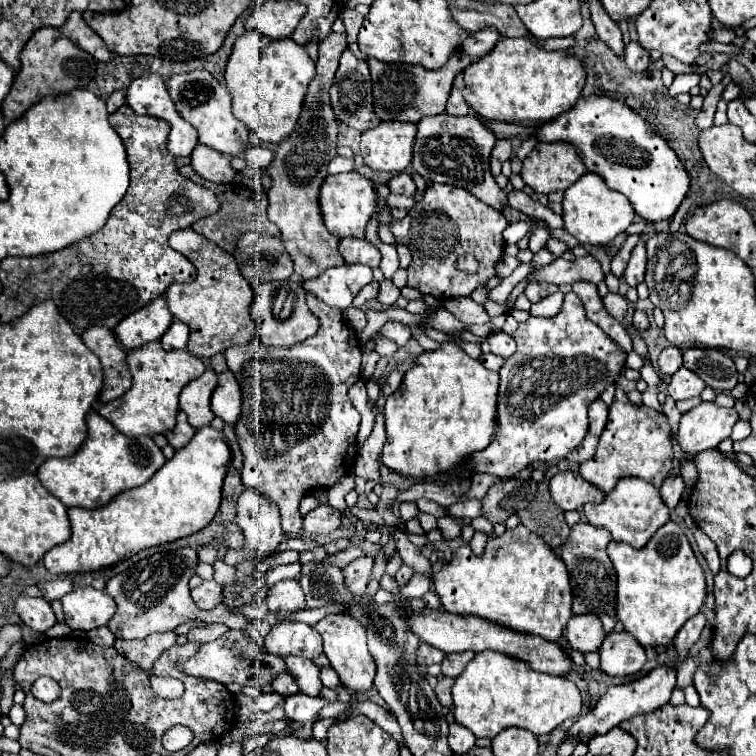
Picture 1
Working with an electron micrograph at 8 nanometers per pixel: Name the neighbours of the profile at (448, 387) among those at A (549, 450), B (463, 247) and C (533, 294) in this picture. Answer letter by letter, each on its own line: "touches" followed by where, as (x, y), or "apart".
A: touches (495, 420)
B: apart
C: apart

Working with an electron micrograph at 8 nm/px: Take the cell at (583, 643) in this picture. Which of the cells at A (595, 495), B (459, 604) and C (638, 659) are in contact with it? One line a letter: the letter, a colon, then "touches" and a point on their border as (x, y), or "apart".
A: apart
B: touches (566, 624)
C: touches (602, 642)

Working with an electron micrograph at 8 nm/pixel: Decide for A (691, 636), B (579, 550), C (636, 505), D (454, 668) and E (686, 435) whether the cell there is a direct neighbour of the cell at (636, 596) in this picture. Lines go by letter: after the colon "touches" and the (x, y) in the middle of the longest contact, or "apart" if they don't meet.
A: touches (683, 625)
B: touches (616, 575)
C: touches (644, 544)
D: apart
E: apart

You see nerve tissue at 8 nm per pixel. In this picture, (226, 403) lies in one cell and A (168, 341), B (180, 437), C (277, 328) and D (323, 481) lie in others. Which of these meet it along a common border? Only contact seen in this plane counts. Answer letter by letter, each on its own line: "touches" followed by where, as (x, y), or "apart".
A: apart
B: apart
C: apart
D: touches (240, 393)

